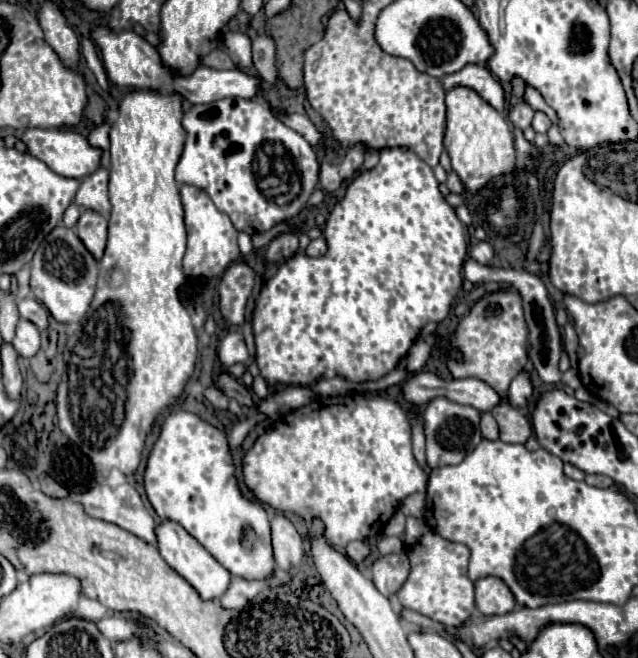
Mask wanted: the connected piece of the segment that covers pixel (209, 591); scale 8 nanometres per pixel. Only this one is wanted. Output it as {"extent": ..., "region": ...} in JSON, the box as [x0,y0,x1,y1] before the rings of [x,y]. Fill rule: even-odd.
{"extent":[155,520,231,600],"region":[[[161,520],[155,526],[155,534],[157,534],[157,548],[163,556],[163,560],[175,570],[179,572],[197,592],[203,600],[213,600],[213,598],[221,598],[225,594],[225,588],[229,586],[231,574],[179,524],[173,520]]]}

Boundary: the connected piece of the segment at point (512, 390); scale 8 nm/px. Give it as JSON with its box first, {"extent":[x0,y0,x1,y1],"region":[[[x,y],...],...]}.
{"extent":[509,370,532,408],"region":[[[523,370],[523,372],[519,372],[519,374],[513,378],[513,382],[511,382],[511,386],[509,386],[509,402],[511,402],[513,406],[517,406],[517,408],[523,408],[523,406],[529,404],[529,398],[532,398],[532,396],[532,382],[529,378],[529,374]]]}

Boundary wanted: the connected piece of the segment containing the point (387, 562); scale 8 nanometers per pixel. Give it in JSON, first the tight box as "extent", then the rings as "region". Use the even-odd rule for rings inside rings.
{"extent":[373,554,409,596],"region":[[[389,554],[381,556],[373,564],[373,584],[383,596],[393,596],[409,576],[409,558],[407,554]]]}

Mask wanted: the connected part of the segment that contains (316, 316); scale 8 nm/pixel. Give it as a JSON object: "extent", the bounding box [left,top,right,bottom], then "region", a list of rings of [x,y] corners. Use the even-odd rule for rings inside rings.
{"extent":[253,148,467,386],"region":[[[383,148],[379,164],[373,170],[361,170],[361,174],[355,176],[353,182],[347,186],[343,200],[337,202],[335,208],[331,210],[327,228],[323,232],[327,242],[327,252],[323,254],[323,258],[309,258],[303,252],[297,252],[285,264],[279,266],[277,274],[269,278],[267,284],[263,284],[253,312],[253,332],[255,332],[255,346],[257,346],[257,366],[261,370],[261,376],[269,384],[311,386],[319,378],[335,378],[335,376],[343,376],[351,382],[379,380],[391,370],[395,370],[397,362],[409,352],[415,336],[427,322],[447,318],[449,308],[463,284],[461,268],[467,256],[467,242],[465,242],[463,224],[455,216],[455,210],[445,202],[437,184],[439,182],[433,170],[415,152],[403,152],[401,148]]]}

